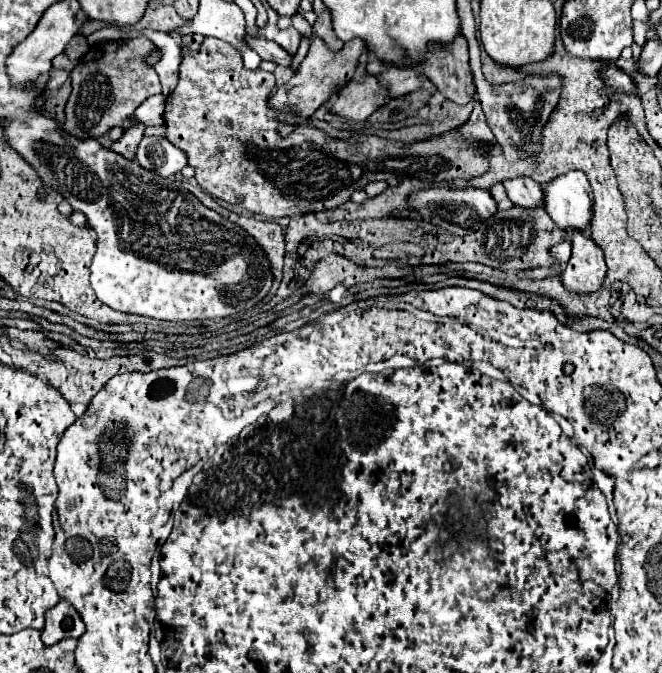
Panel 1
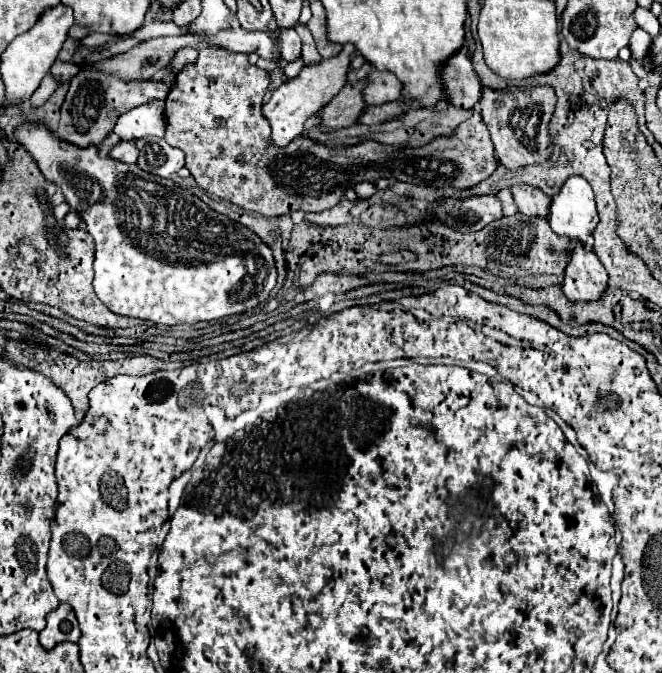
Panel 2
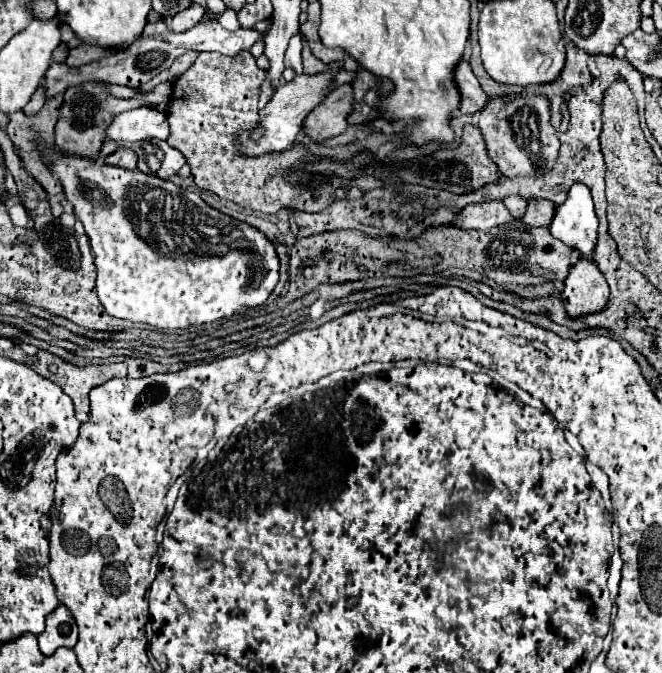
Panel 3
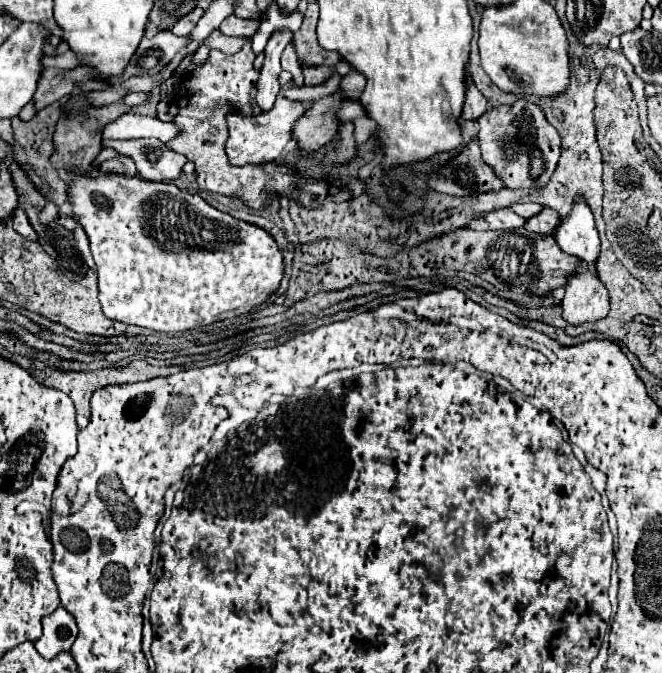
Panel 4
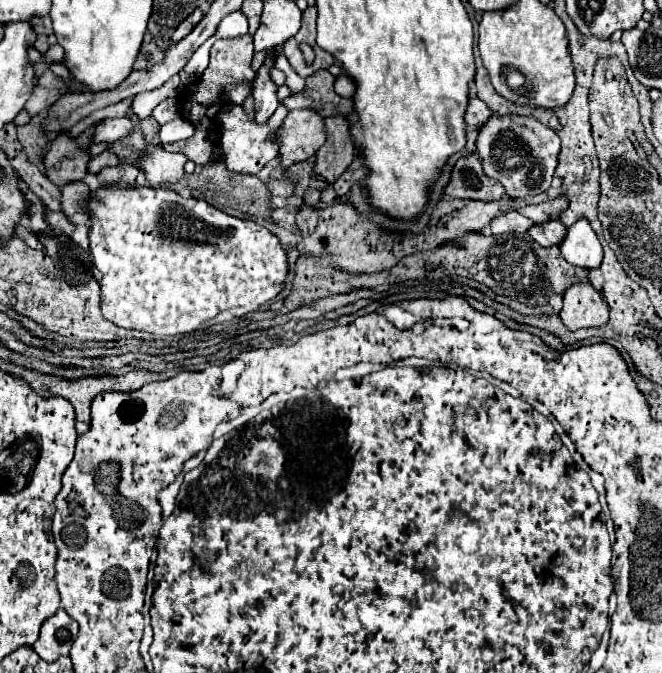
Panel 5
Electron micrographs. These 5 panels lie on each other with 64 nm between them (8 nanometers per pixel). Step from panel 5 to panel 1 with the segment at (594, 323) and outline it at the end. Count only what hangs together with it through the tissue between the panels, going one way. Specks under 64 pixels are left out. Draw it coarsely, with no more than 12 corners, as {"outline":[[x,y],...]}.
{"outline":[[572,232],[562,272],[568,292],[596,292],[606,276],[602,250]]}

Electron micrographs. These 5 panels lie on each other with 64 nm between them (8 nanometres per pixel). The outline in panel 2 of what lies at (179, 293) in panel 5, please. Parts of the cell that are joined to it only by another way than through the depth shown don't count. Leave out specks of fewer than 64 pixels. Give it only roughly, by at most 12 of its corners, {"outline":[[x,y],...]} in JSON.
{"outline":[[42,124],[16,138],[96,246],[110,312],[258,306],[272,250],[172,180]]}

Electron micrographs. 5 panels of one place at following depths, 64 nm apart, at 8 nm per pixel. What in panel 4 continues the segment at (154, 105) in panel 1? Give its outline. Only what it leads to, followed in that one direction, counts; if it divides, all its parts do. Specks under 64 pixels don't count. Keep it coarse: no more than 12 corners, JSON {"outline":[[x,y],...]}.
{"outline":[[126,112],[104,126],[102,138],[158,138],[180,134],[172,122]]}

